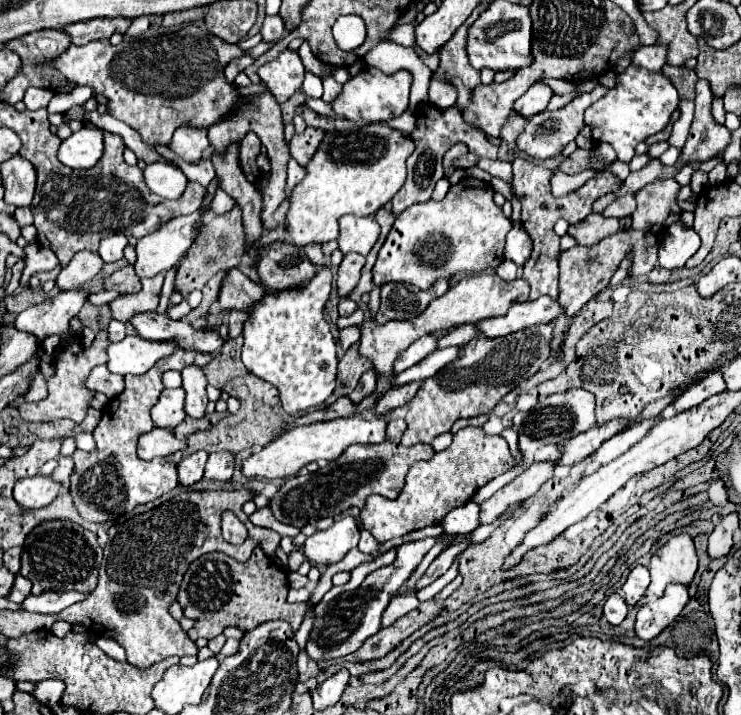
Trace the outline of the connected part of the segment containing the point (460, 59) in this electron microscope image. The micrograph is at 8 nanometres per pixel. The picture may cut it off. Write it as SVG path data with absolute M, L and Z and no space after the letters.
M489 2L481 4L481 8L473 10L471 18L451 36L449 44L445 44L445 48L441 48L439 54L439 68L433 72L433 78L443 78L445 82L449 82L451 86L455 86L457 90L457 108L467 108L473 96L473 88L481 84L479 80L479 70L475 70L469 60L467 60L467 52L465 52L465 40L467 40L467 28L471 26L471 22L481 14L483 8L487 8Z

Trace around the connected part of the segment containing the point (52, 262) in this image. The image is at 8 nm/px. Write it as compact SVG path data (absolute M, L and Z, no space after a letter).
M27 244L23 248L25 256L21 258L25 262L23 274L21 274L20 285L26 289L30 289L29 280L33 274L43 272L43 270L53 270L59 266L59 260L55 256L55 252L49 248L43 248L37 244Z

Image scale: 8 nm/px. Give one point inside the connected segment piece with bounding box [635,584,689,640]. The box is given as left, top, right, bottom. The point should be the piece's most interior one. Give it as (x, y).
(653, 616)

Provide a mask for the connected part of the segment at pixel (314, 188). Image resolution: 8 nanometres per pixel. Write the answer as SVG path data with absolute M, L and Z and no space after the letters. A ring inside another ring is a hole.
M347 124L343 130L327 132L319 150L305 166L307 176L291 192L291 206L287 212L287 226L291 242L305 246L311 242L329 242L339 236L339 218L345 214L353 216L371 216L383 208L405 184L405 162L413 154L413 138L405 132L399 132L387 124Z

